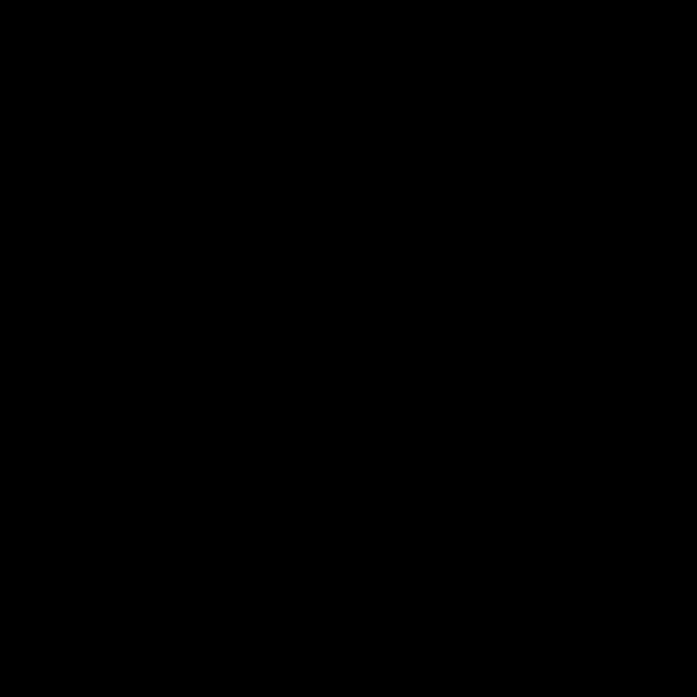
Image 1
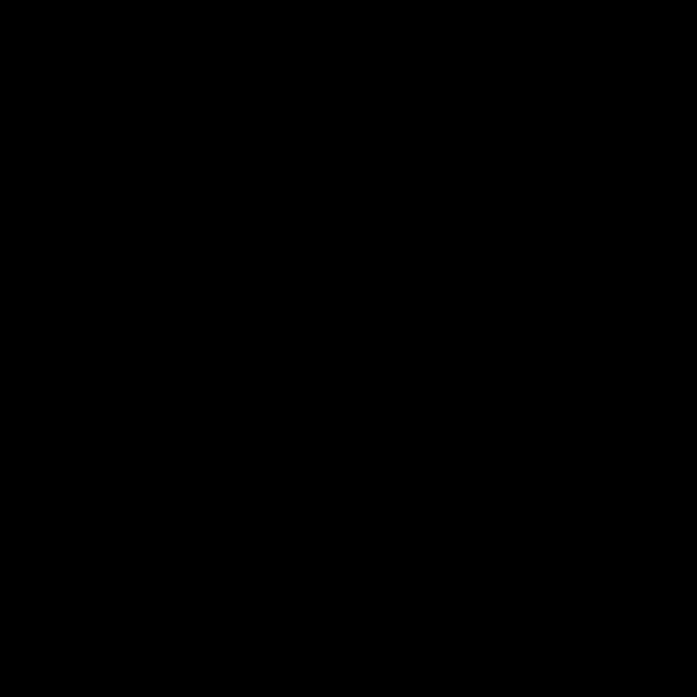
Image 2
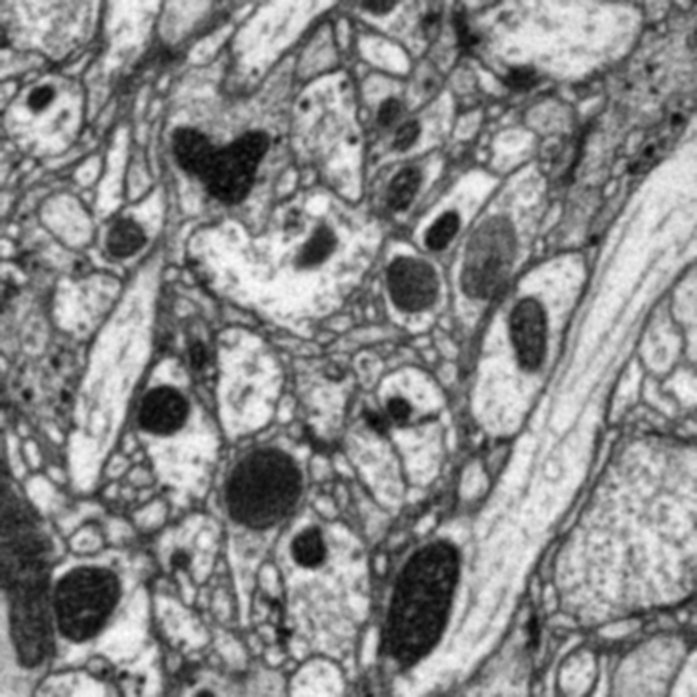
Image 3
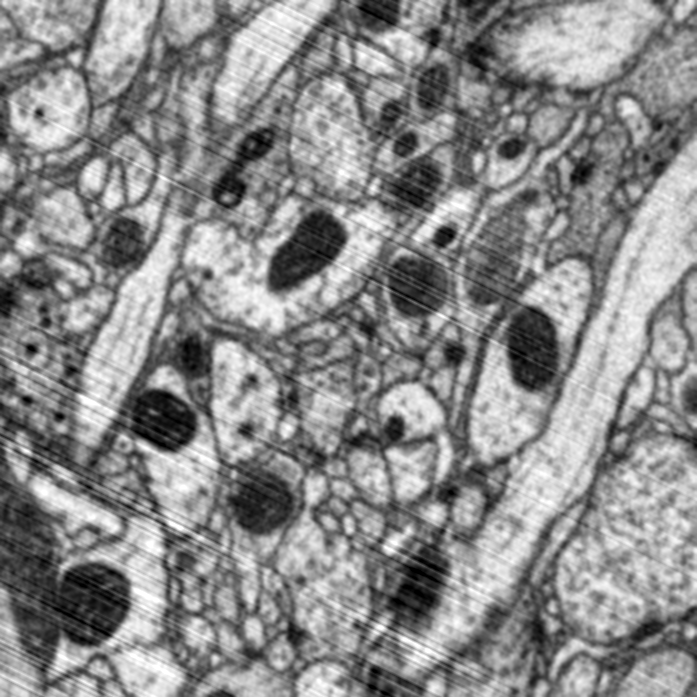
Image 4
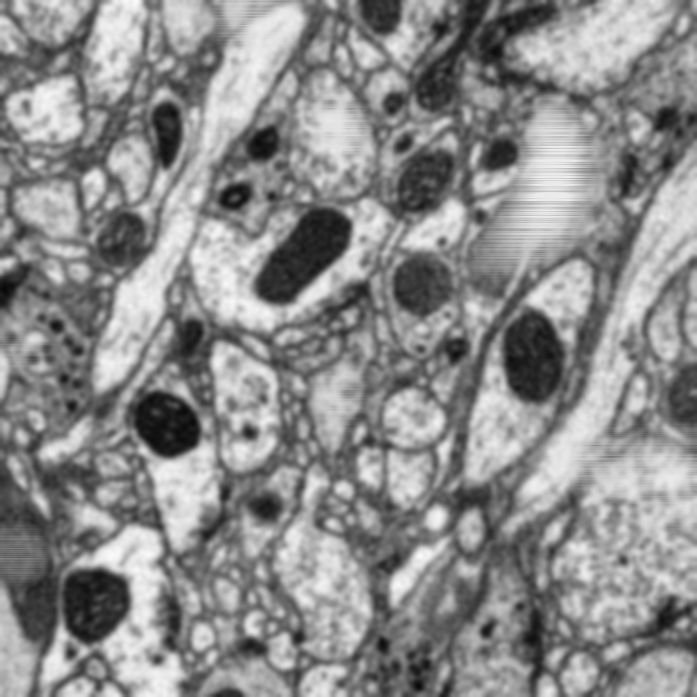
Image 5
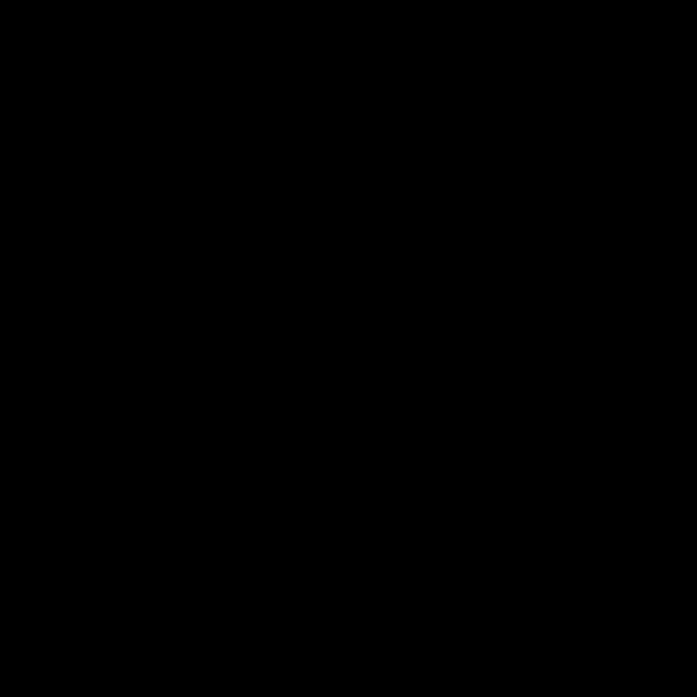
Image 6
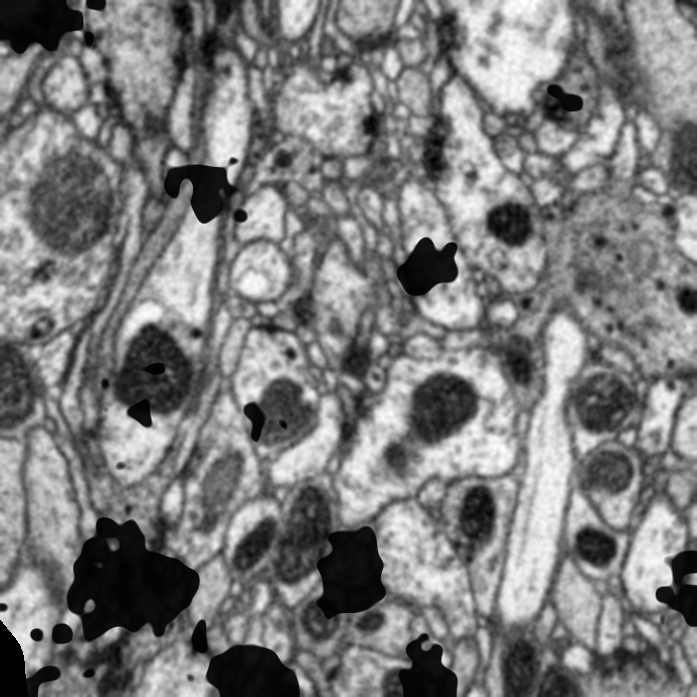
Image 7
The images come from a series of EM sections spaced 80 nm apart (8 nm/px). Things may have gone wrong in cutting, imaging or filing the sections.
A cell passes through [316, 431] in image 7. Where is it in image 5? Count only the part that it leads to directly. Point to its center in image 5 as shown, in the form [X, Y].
[441, 232]

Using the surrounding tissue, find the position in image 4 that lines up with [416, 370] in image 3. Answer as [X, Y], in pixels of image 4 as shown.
[414, 382]

